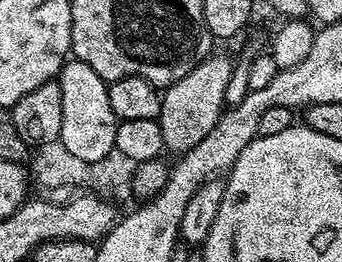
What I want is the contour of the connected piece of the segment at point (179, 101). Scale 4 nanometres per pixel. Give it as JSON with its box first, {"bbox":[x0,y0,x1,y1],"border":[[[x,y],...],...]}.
{"bbox":[159,56,234,155],"border":[[[217,56],[206,57],[190,73],[183,75],[183,79],[179,79],[162,92],[159,120],[163,143],[166,150],[174,149],[174,154],[180,155],[195,147],[195,143],[199,143],[199,139],[203,139],[203,135],[207,135],[207,131],[215,127],[226,108],[225,88],[233,74],[234,62]]]}

